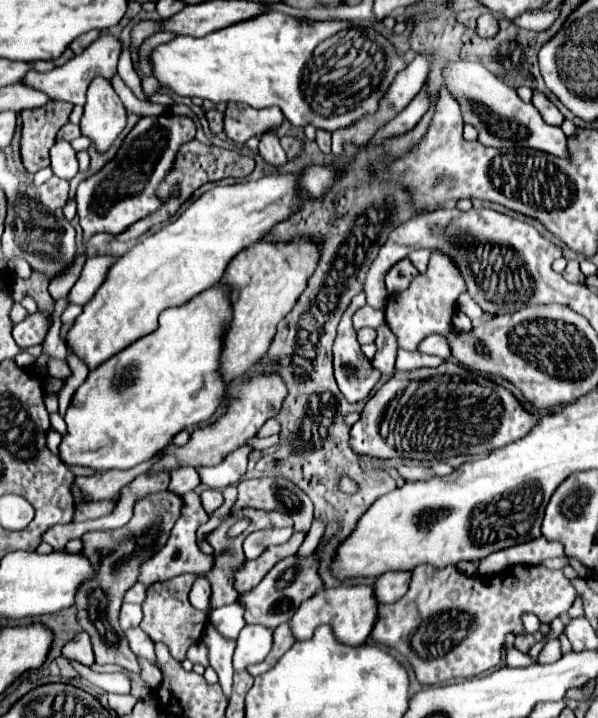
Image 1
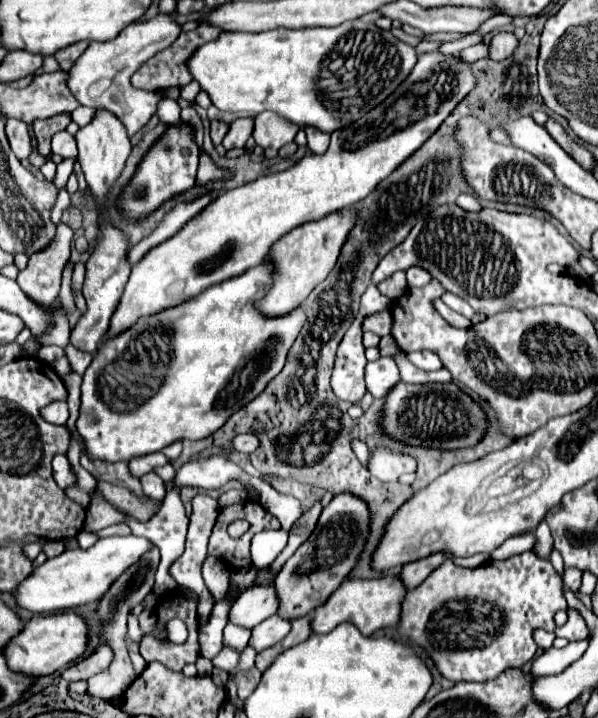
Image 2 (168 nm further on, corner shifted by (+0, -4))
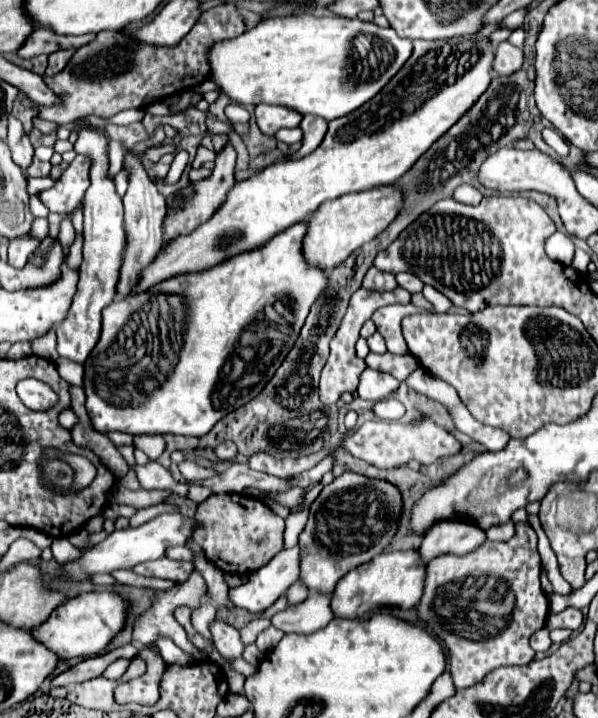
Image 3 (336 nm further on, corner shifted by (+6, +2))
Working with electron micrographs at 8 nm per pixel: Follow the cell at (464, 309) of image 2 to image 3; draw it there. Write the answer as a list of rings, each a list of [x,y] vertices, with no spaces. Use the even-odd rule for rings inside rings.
[[[425,286],[423,288],[423,296],[433,304],[433,308],[437,310],[437,312],[447,312],[453,304],[441,294],[441,292],[437,292],[433,286]]]

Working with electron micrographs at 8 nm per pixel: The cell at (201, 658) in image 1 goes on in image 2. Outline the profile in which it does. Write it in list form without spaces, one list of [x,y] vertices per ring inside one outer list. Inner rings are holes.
[[[223,648],[211,662],[215,668],[221,668],[221,670],[233,670],[237,666],[237,660],[239,660],[239,652],[231,650],[231,648]]]

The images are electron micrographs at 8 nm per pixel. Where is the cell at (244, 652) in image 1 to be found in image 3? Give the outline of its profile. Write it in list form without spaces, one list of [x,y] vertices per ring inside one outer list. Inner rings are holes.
[[[311,592],[305,602],[289,606],[287,610],[275,614],[271,622],[283,632],[309,634],[327,626],[333,620],[333,616],[335,614],[331,610],[331,594]]]

